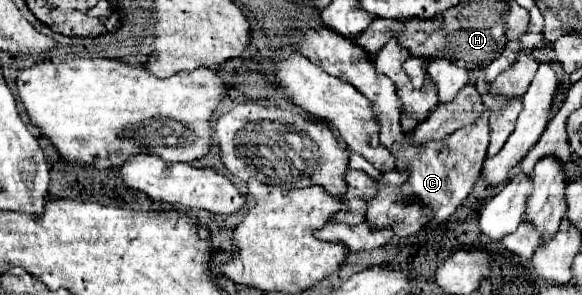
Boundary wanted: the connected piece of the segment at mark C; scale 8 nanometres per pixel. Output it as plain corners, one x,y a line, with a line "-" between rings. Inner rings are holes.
310,30
306,32
304,38
300,38
300,52
320,66
324,72
346,80
352,84
360,94
364,94
372,102
372,110
380,122
380,142
396,156
398,166
396,168
406,168
410,170
410,176
404,186
404,196
418,200
430,214
432,220
428,226
436,226
444,222
448,216
456,212
456,208
466,200
470,194
474,182
480,178
480,170
486,158
488,150
488,140
490,140
490,126
488,126
488,110
484,110
482,122
476,126
466,126
462,130
456,130
454,134
442,138
442,140
430,140
416,144
412,140
410,132
402,130
400,116
402,116
402,102
396,94
394,82
390,82
388,76
378,74
374,68
372,58
358,48
352,40
338,36
332,30

